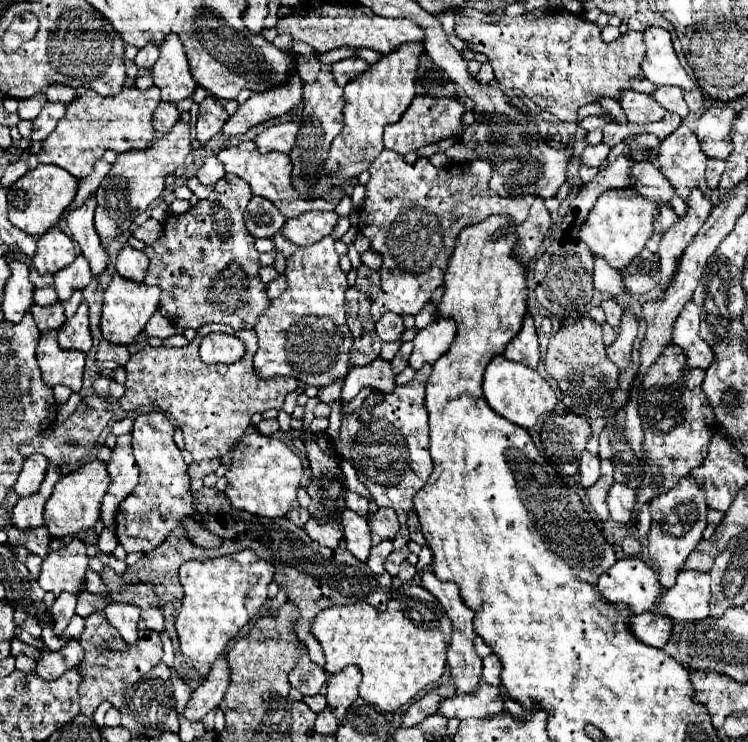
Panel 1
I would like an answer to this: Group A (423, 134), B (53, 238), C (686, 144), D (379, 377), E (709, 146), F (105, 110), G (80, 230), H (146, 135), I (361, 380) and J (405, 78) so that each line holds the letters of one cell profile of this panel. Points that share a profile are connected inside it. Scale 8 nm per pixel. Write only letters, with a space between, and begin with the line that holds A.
A
B
C
D I
E
F H
G
J

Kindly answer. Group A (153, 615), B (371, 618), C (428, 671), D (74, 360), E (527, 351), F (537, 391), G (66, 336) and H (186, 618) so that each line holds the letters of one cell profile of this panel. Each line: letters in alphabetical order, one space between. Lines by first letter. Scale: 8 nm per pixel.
A
B C
D
E
F
G
H

